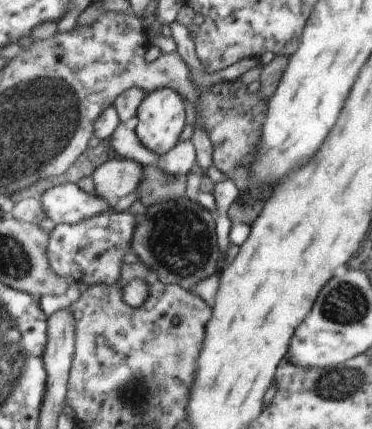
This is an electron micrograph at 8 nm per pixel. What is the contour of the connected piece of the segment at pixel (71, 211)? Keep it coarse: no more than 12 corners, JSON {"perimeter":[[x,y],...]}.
{"perimeter":[[76,184],[40,196],[56,226],[78,224],[110,210]]}

